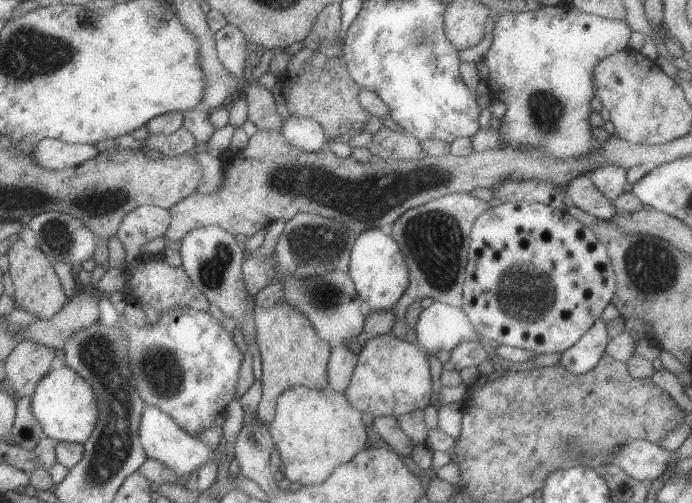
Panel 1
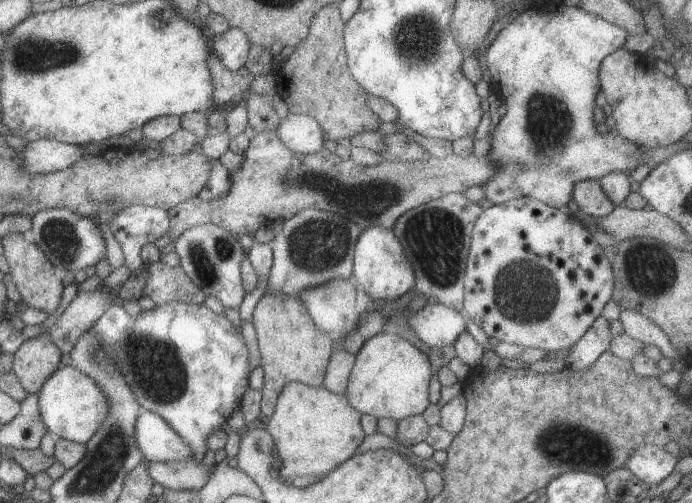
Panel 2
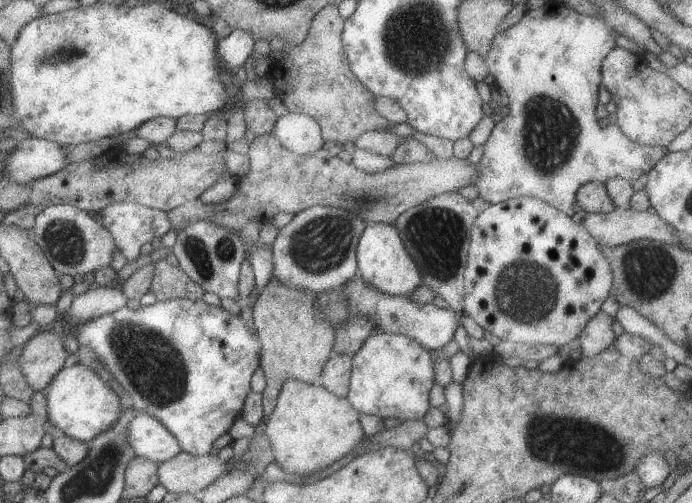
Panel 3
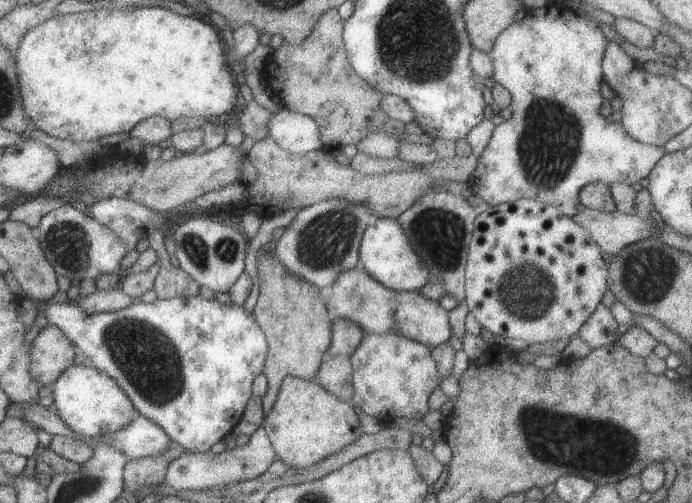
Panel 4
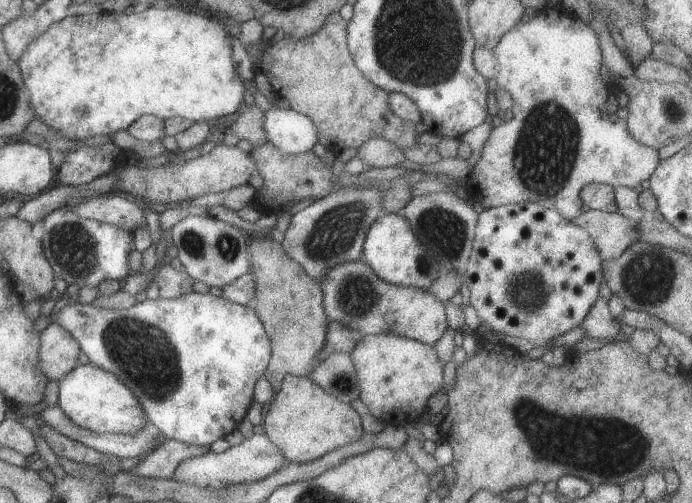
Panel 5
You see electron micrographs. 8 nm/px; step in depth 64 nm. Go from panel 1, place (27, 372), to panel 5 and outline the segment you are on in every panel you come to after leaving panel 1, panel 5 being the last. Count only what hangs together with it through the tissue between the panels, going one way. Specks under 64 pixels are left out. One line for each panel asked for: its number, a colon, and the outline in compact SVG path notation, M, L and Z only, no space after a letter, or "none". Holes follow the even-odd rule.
2: M51 336L29 338L13 354L11 372L17 374L27 394L37 394L47 378L55 372L61 354L63 352L53 344Z
3: M43 330L37 332L31 340L25 342L21 352L21 370L27 384L39 392L45 390L59 370L63 370L65 358L71 356L63 346L61 330Z
4: M47 324L39 336L31 336L31 376L41 386L53 386L57 378L73 366L77 346L57 326Z
5: M51 322L41 332L39 362L49 382L53 380L61 382L73 368L77 368L75 364L77 364L79 352L81 350L79 350L77 340L71 338L71 334L63 326Z

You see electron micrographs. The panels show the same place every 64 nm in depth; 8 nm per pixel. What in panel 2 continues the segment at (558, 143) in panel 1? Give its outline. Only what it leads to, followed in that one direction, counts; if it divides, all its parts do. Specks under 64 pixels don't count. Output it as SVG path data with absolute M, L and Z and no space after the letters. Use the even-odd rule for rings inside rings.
M541 2L539 6L529 6L525 12L521 12L511 24L507 24L499 34L497 38L491 42L491 46L487 48L485 52L485 66L487 70L491 72L491 90L493 90L493 96L497 102L505 104L507 106L507 112L505 116L499 120L499 124L493 128L493 134L491 134L491 148L489 148L489 160L491 164L495 166L495 174L491 176L491 180L487 180L485 184L481 184L483 192L485 192L485 198L491 200L493 204L505 204L509 200L519 200L519 198L527 198L527 200L539 200L539 202L545 202L561 212L565 212L567 216L573 216L573 212L567 208L567 202L571 200L571 194L573 194L573 188L577 182L585 182L585 180L601 180L603 176L611 174L611 172L623 172L625 176L631 176L631 172L637 168L637 166L643 166L645 160L643 160L643 152L637 144L625 140L617 130L609 130L607 134L599 134L595 130L597 124L593 124L593 108L595 108L595 96L597 92L601 90L601 84L599 84L599 66L603 62L603 58L607 58L609 54L613 54L615 50L619 50L627 38L627 30L623 30L621 26L615 26L595 14L587 14L585 10L579 10L579 8L569 8L565 6L565 2Z

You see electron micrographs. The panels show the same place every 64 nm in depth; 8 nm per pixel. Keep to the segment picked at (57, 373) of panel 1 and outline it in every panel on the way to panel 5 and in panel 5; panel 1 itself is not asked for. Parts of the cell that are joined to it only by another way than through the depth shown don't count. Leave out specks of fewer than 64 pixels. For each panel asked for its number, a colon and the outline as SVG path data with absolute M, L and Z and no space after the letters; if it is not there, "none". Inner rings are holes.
2: M63 366L55 370L37 394L39 394L39 412L43 416L47 430L57 434L61 440L87 444L109 416L109 400L103 388L91 376L85 376L75 366Z
3: M83 364L59 370L47 388L47 422L59 428L67 438L91 444L99 434L111 430L123 414L121 396L93 368Z
4: M89 364L71 366L57 378L57 382L53 384L53 404L59 418L71 428L71 432L85 438L99 438L119 432L127 428L135 416L139 416L137 408L131 404L121 386L109 374L103 374Z
5: M93 364L73 368L59 382L59 398L57 406L73 420L77 426L87 428L97 434L137 434L145 424L149 424L137 396L133 396L131 388L119 380L119 376L97 368Z

